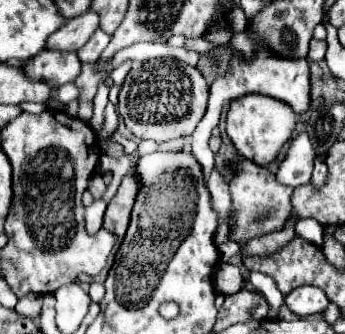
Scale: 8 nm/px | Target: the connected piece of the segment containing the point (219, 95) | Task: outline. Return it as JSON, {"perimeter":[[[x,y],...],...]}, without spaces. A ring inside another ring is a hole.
{"perimeter":[[[258,46],[258,54],[254,54],[254,58],[250,58],[250,62],[242,62],[242,58],[238,58],[238,54],[232,54],[232,58],[228,62],[228,70],[214,78],[214,82],[210,86],[208,110],[192,134],[192,154],[200,162],[204,176],[208,178],[214,168],[214,152],[208,148],[208,138],[210,138],[210,132],[218,126],[224,102],[230,102],[232,98],[240,98],[250,92],[258,92],[258,94],[266,94],[266,96],[278,98],[282,102],[288,102],[296,114],[302,114],[308,110],[308,104],[310,104],[308,76],[310,76],[310,72],[308,72],[306,58],[278,58],[278,54],[270,54],[270,50],[266,50],[266,46]]]}

